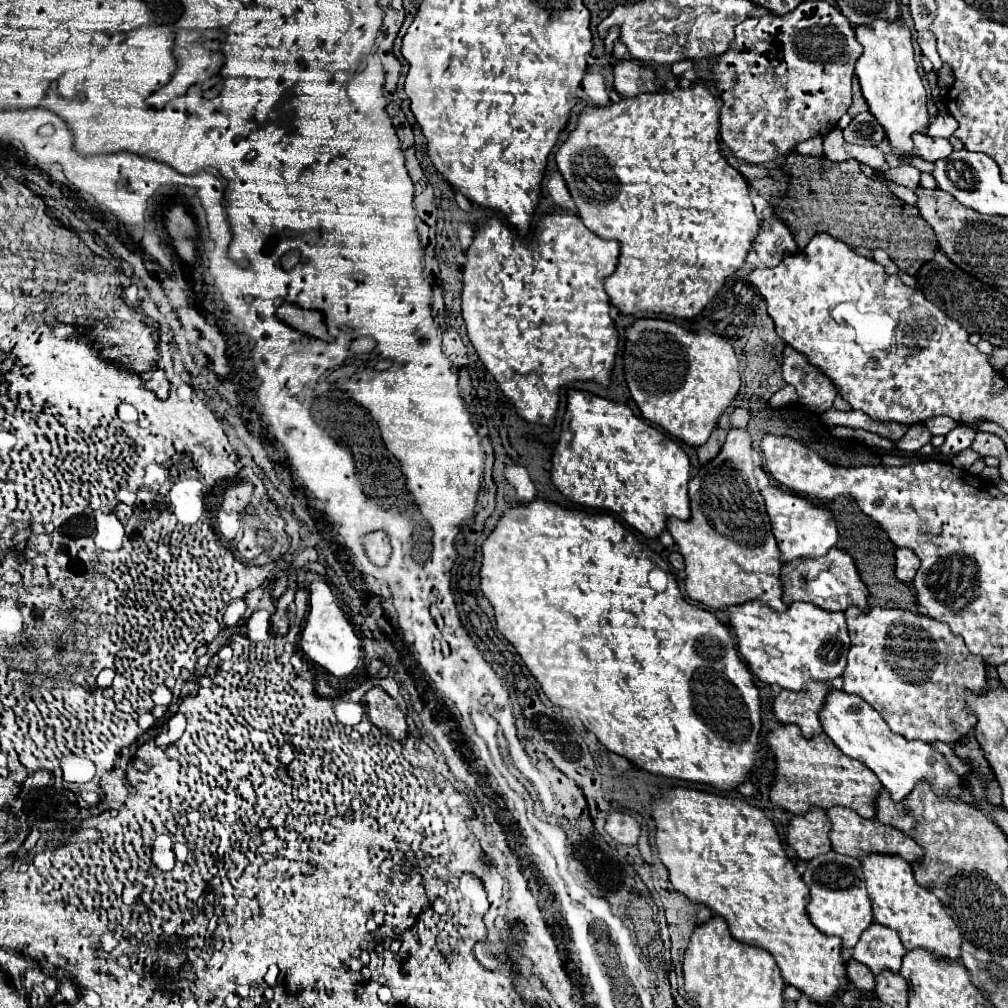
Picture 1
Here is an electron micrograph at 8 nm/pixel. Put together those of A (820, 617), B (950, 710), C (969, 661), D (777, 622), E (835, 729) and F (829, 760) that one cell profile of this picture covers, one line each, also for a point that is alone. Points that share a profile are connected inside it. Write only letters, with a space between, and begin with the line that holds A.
A D
B C
E
F

